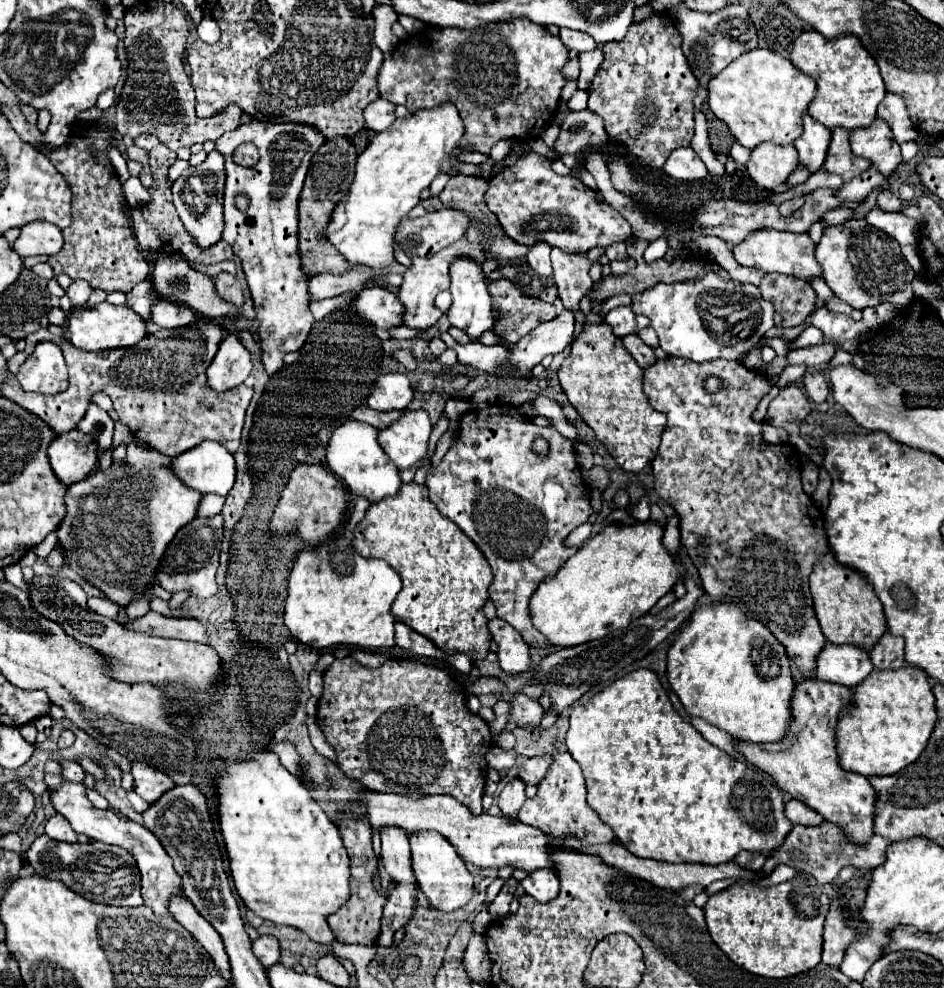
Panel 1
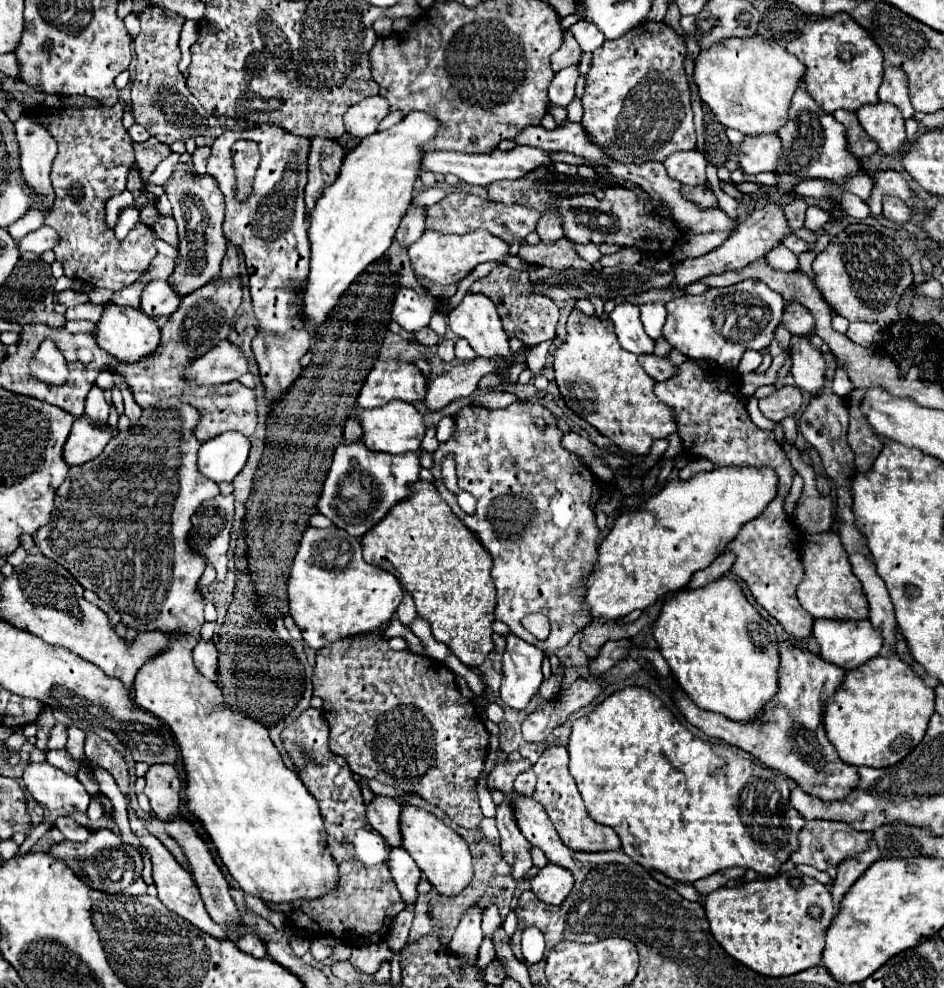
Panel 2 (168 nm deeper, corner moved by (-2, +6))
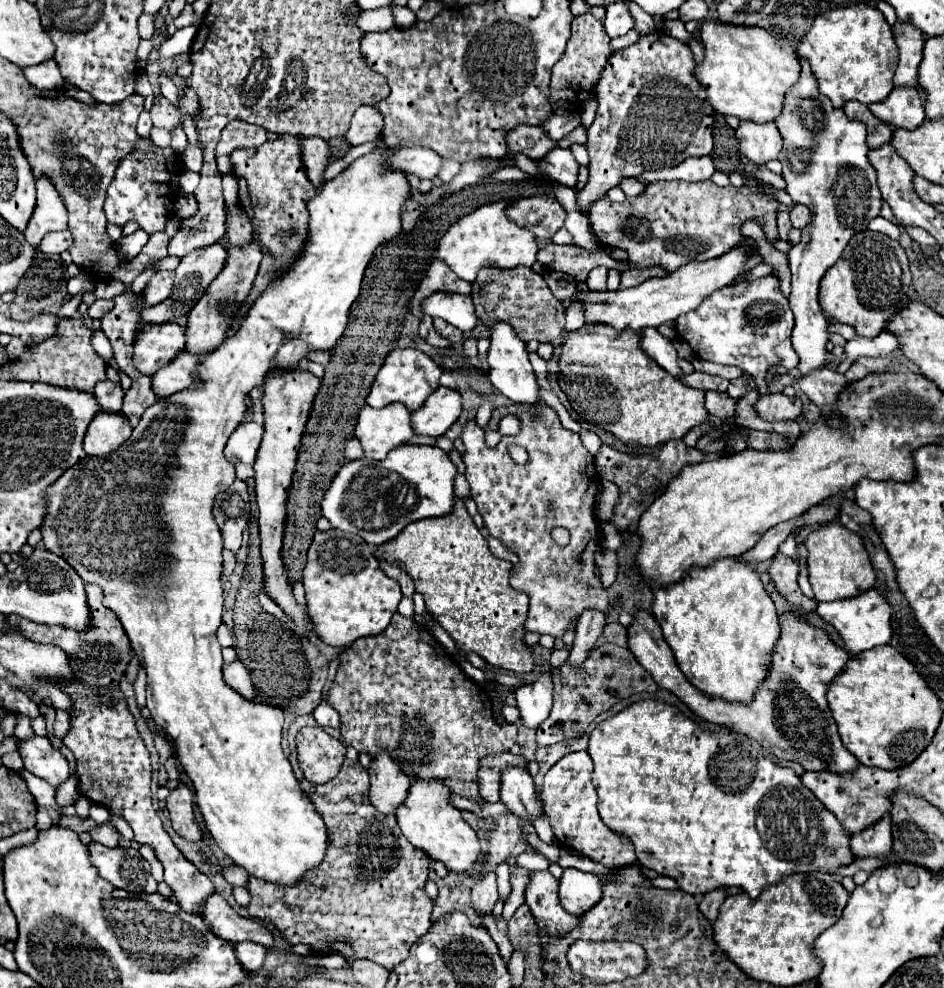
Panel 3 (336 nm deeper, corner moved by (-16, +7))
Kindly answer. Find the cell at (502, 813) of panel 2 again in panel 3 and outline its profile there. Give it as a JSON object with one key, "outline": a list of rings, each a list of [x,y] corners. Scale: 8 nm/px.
{"outline":[[[530,871],[526,905],[538,921],[538,927],[546,927],[550,933],[568,933],[576,925],[576,917],[562,909],[556,889],[558,881],[550,871]]]}

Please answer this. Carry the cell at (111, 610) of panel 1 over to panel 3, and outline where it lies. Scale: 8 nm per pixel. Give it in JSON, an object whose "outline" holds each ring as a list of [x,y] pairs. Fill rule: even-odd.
{"outline":[[[86,585],[88,603],[92,603],[92,629],[90,633],[72,633],[70,629],[32,625],[32,621],[20,621],[20,617],[8,617],[10,627],[24,631],[26,637],[40,643],[60,645],[72,657],[72,671],[80,685],[62,689],[74,701],[72,713],[72,729],[64,737],[64,745],[76,757],[76,777],[80,781],[80,793],[86,795],[92,803],[100,803],[110,809],[110,813],[118,813],[126,817],[134,831],[134,841],[140,845],[150,845],[156,851],[156,857],[164,865],[164,881],[174,891],[180,907],[190,913],[198,913],[210,895],[214,895],[212,881],[200,873],[172,843],[170,835],[164,831],[162,821],[152,807],[150,795],[150,755],[140,739],[134,717],[126,707],[124,695],[118,689],[118,683],[126,671],[130,661],[130,639],[118,621],[116,613],[104,607],[102,589],[96,585]],[[100,689],[110,689],[114,695],[114,705],[102,705]]]}

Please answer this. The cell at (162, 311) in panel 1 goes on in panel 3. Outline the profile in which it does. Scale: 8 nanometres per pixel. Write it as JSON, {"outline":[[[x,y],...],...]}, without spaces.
{"outline":[[[158,271],[144,289],[146,305],[158,305],[170,297],[174,283],[174,271]]]}

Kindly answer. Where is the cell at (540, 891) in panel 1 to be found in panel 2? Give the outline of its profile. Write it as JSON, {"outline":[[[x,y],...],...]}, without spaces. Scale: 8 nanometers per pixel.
{"outline":[[[546,864],[538,876],[530,878],[530,886],[532,886],[532,892],[546,904],[562,904],[572,886],[574,886],[574,876],[562,868],[562,866],[556,866],[556,864]]]}

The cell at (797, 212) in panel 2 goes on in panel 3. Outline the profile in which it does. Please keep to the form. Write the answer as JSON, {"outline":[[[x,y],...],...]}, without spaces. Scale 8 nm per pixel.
{"outline":[[[794,205],[790,209],[790,219],[792,219],[792,225],[796,229],[804,229],[812,221],[812,213],[810,213],[810,209],[806,205]]]}

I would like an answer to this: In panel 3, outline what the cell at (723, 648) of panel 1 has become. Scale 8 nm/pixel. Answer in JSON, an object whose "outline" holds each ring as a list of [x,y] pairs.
{"outline":[[[722,559],[704,569],[692,569],[688,577],[668,589],[654,587],[654,617],[662,627],[664,639],[674,651],[682,673],[702,693],[730,703],[750,703],[758,693],[760,683],[766,681],[772,665],[772,655],[780,639],[780,621],[774,601],[766,593],[760,577],[750,565],[736,559]]]}

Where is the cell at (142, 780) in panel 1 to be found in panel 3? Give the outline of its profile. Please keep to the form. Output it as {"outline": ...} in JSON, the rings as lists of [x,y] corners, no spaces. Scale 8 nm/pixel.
{"outline":[[[178,781],[178,787],[172,789],[166,799],[166,809],[170,811],[170,821],[172,821],[174,831],[188,841],[198,841],[202,839],[202,831],[194,817],[192,797],[194,795],[188,789],[188,785],[184,781]]]}

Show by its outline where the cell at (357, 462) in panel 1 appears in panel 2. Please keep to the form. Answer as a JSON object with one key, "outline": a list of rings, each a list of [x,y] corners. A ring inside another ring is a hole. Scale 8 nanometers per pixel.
{"outline":[[[362,442],[356,444],[340,444],[334,452],[334,460],[328,472],[328,478],[324,482],[318,510],[326,518],[332,520],[334,526],[346,530],[354,538],[362,538],[368,530],[372,530],[394,504],[406,500],[412,490],[410,486],[420,480],[420,452],[414,454],[384,454],[384,452],[368,452]],[[356,486],[366,494],[364,502],[338,502],[338,496],[342,494],[342,488]]]}

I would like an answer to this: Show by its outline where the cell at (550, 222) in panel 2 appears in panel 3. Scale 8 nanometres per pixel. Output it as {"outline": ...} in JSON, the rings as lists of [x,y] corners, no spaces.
{"outline":[[[662,29],[640,35],[634,45],[610,55],[596,85],[598,111],[586,141],[590,177],[584,189],[576,191],[582,215],[624,177],[674,167],[688,157],[710,155],[714,109],[704,85],[694,77],[694,67],[690,47]]]}

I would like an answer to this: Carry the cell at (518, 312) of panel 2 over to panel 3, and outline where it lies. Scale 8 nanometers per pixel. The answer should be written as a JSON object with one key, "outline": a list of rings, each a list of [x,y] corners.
{"outline":[[[530,267],[518,269],[482,269],[472,283],[472,299],[476,313],[482,321],[508,321],[524,343],[538,339],[540,343],[550,343],[562,335],[566,325],[566,309],[548,289],[542,275],[534,273]]]}

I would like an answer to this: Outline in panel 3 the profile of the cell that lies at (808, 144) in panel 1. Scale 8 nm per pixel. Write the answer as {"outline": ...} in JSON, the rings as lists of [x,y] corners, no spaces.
{"outline":[[[802,61],[800,81],[792,87],[784,103],[784,113],[776,119],[776,127],[784,139],[780,163],[784,167],[782,177],[786,191],[796,203],[810,207],[812,223],[802,231],[802,241],[790,255],[792,271],[792,295],[790,307],[796,317],[792,331],[792,345],[800,357],[798,369],[808,375],[828,365],[828,319],[820,309],[818,289],[824,273],[840,259],[840,253],[848,245],[850,237],[864,231],[868,223],[880,215],[880,189],[876,181],[876,169],[868,159],[866,125],[852,121],[842,109],[834,109],[832,101],[818,91],[818,81],[810,65]]]}

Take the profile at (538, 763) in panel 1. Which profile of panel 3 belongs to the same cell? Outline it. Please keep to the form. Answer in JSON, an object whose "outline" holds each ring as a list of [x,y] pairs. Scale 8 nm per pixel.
{"outline":[[[500,753],[500,757],[486,757],[480,765],[480,795],[484,797],[484,801],[488,803],[496,803],[500,801],[500,779],[502,779],[502,771],[508,767],[526,767],[528,761],[520,755],[512,755],[508,753]]]}

